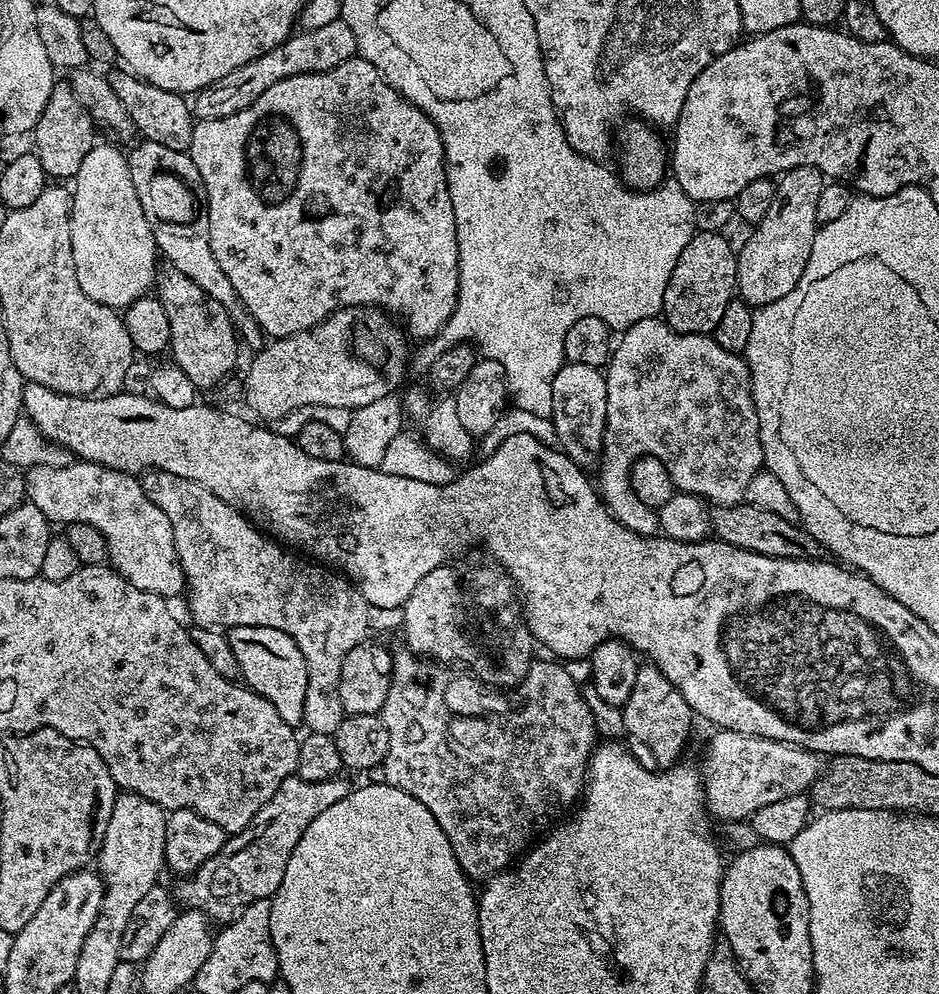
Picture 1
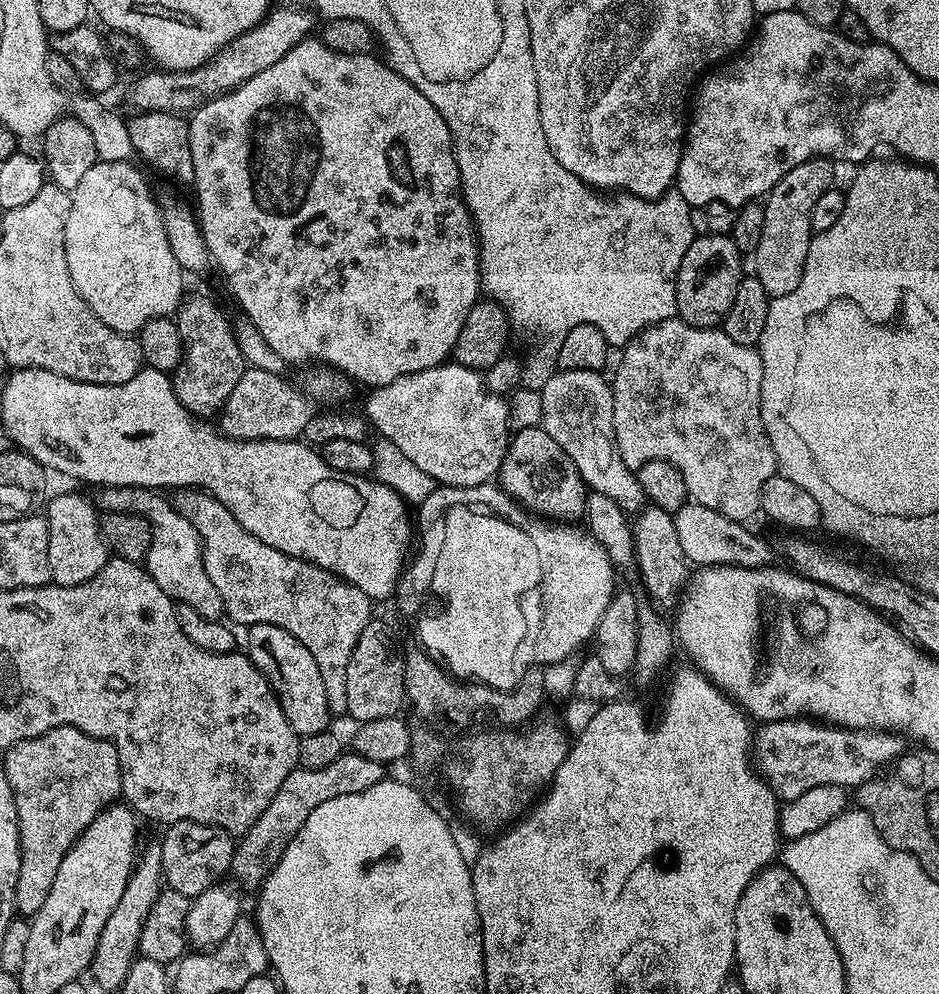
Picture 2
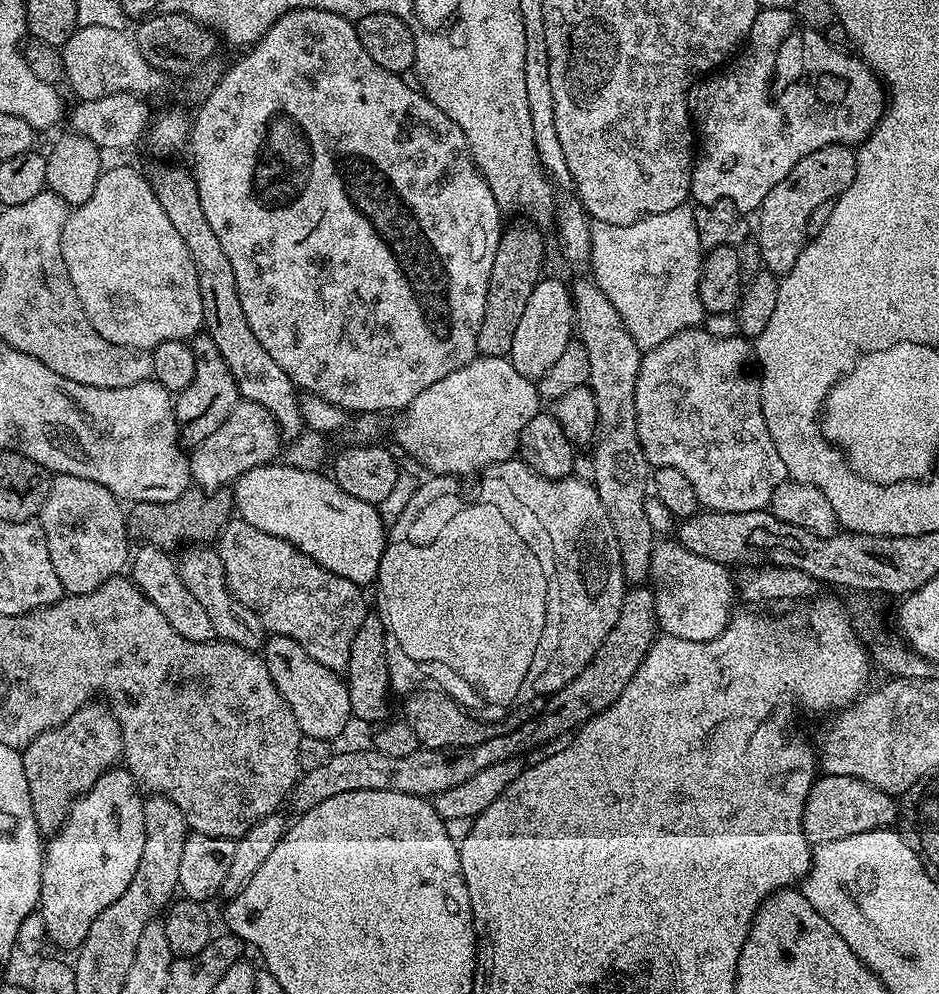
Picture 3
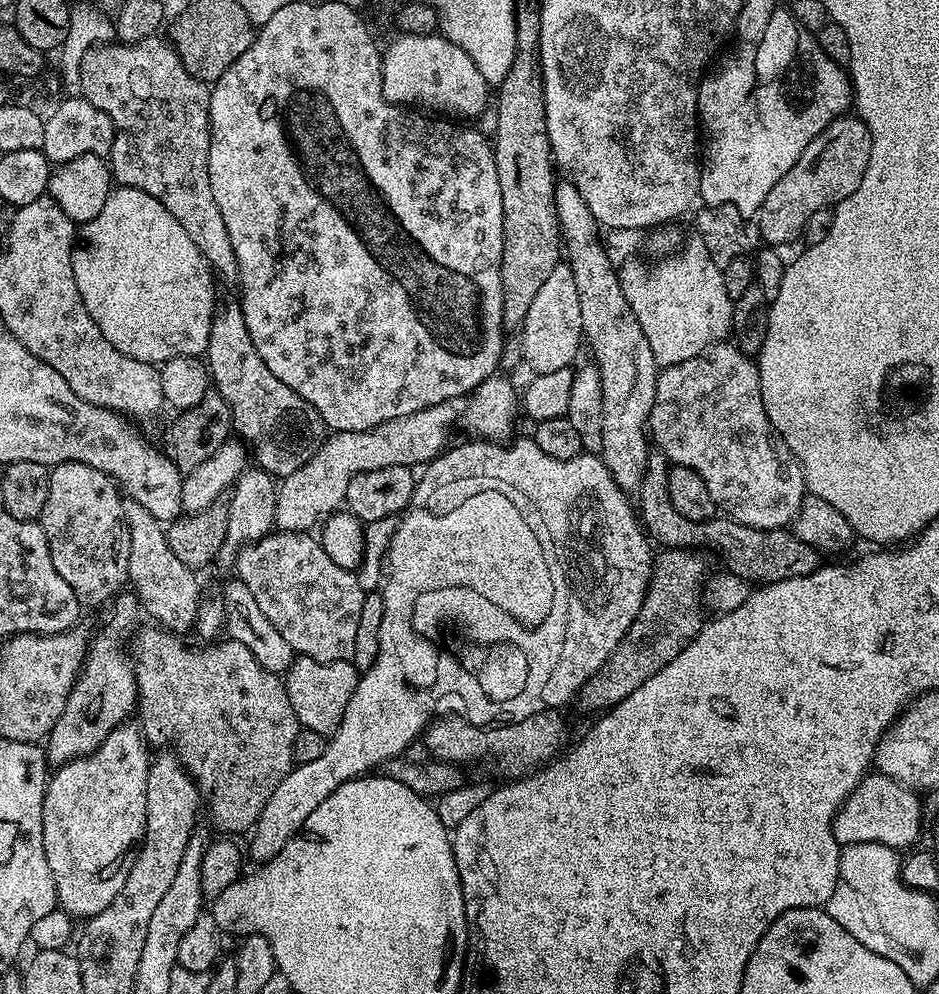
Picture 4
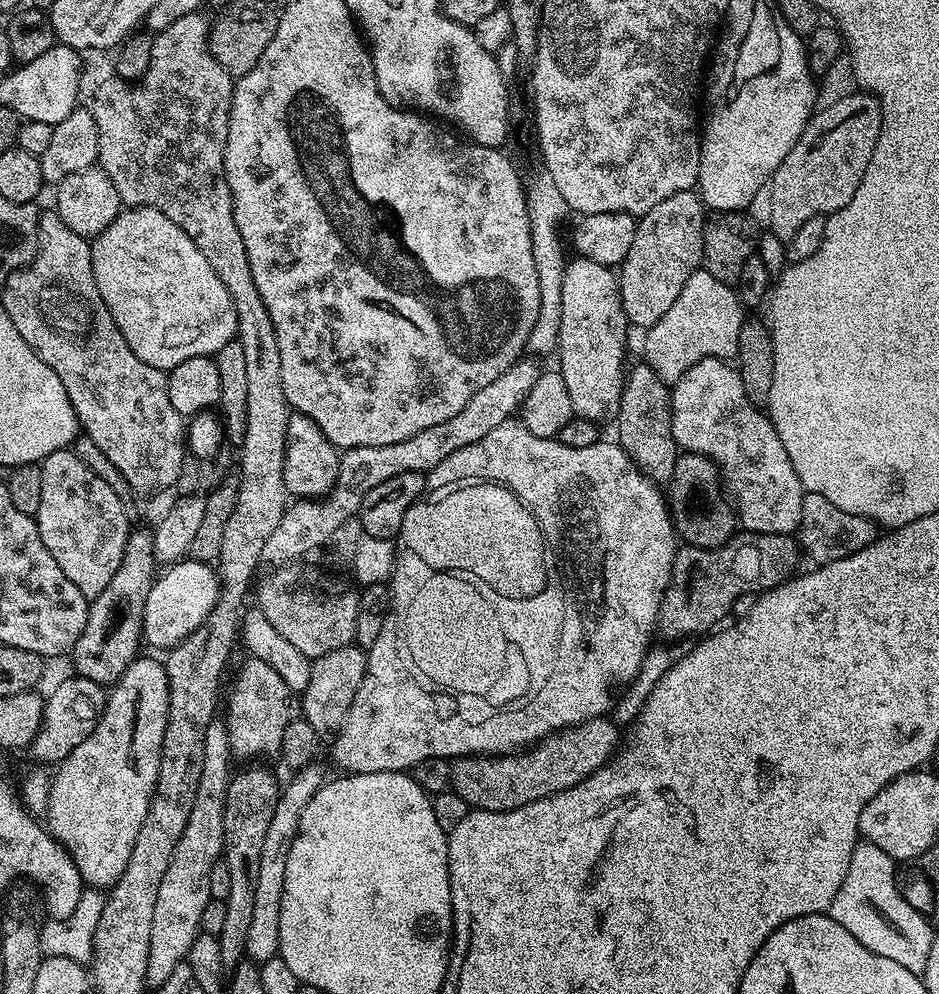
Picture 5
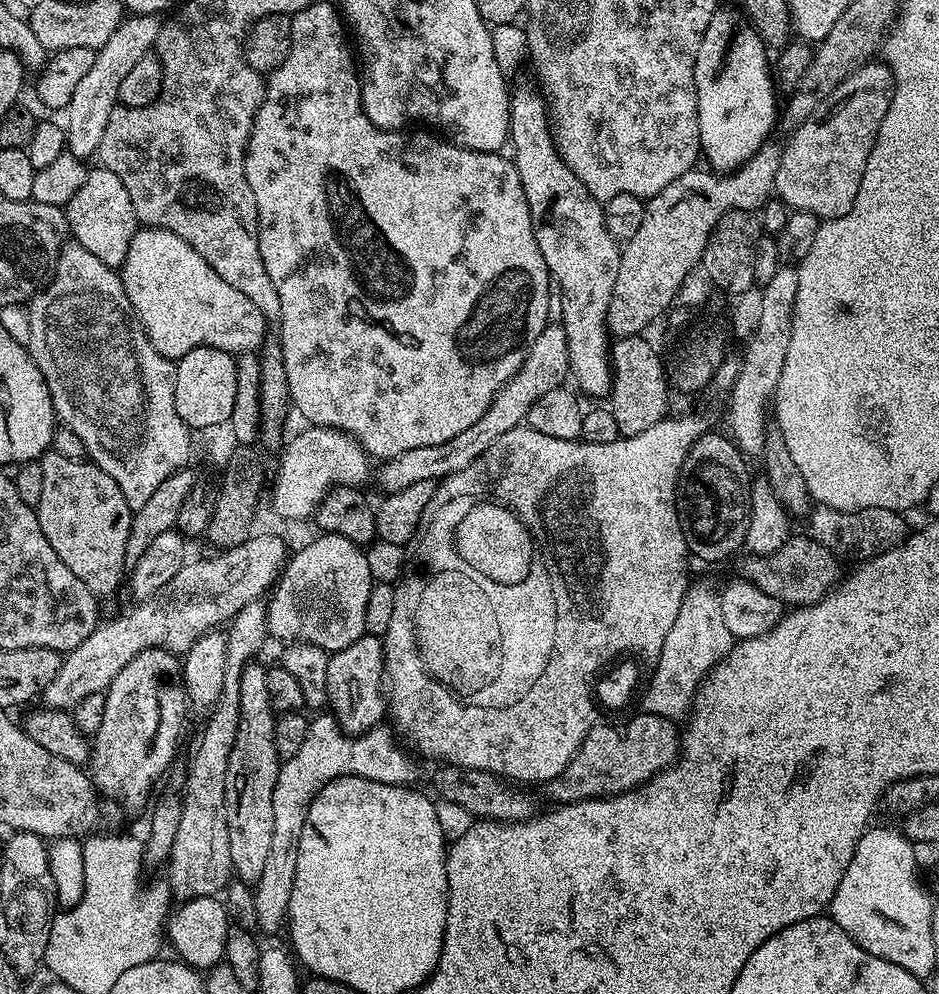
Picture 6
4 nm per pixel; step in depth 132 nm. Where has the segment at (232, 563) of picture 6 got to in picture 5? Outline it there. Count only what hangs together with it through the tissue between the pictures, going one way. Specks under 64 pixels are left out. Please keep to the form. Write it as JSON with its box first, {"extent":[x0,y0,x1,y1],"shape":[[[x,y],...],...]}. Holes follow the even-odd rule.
{"extent":[142,558,220,650],"shape":[[[185,558],[165,567],[152,581],[152,589],[146,598],[142,636],[156,648],[171,650],[180,644],[214,610],[220,597],[220,578],[217,569],[203,560]]]}

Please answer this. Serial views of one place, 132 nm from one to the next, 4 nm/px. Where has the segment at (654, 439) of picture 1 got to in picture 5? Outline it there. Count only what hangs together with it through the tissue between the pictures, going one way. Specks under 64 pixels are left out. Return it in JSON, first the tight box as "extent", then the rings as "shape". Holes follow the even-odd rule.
{"extent":[670,356,804,536],"shape":[[[713,356],[702,358],[702,362],[690,366],[690,370],[682,374],[679,382],[671,385],[670,391],[672,437],[676,440],[677,449],[709,456],[720,465],[725,485],[731,491],[732,488],[736,491],[734,507],[739,523],[750,532],[783,536],[795,533],[802,518],[804,487],[798,478],[798,470],[794,470],[794,462],[790,462],[790,454],[786,454],[786,446],[782,446],[782,438],[778,438],[778,430],[774,430],[769,413],[756,408],[754,402],[750,402],[746,386],[742,386],[739,371],[729,361]]]}

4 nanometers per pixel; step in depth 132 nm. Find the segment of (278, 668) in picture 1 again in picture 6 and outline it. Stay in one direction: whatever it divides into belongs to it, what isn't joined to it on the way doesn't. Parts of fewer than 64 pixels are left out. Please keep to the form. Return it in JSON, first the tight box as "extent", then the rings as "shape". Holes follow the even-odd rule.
{"extent":[326,635,386,734],"shape":[[[362,635],[345,649],[331,653],[326,668],[328,708],[341,728],[349,734],[369,732],[386,716],[386,673],[384,641],[378,636]]]}

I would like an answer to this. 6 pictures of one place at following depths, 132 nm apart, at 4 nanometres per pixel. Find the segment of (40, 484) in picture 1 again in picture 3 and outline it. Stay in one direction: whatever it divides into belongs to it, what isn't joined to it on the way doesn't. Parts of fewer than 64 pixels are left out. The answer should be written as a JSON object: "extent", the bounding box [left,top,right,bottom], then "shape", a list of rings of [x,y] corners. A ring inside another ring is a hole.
{"extent":[178,546,266,653],"shape":[[[212,546],[185,547],[179,553],[178,567],[186,590],[190,590],[190,594],[194,594],[194,598],[198,598],[198,603],[205,608],[217,637],[259,653],[266,639],[264,623],[258,618],[258,614],[254,614],[254,610],[242,606],[242,602],[238,602],[238,598],[234,598],[234,594],[228,591],[224,563],[219,551]]]}

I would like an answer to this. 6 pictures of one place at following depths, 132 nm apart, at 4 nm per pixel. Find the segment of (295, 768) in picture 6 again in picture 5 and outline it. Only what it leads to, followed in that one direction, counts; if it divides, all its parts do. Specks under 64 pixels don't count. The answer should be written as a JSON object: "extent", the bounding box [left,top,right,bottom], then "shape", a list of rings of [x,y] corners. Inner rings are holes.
{"extent":[246,767,326,962],"shape":[[[316,767],[299,769],[293,775],[296,777],[281,787],[278,806],[274,806],[274,818],[270,818],[270,830],[266,830],[266,839],[262,845],[262,862],[258,862],[258,890],[254,890],[254,918],[250,918],[250,931],[246,933],[246,956],[253,962],[274,958],[280,950],[278,926],[286,880],[286,858],[290,858],[290,846],[294,846],[302,810],[306,810],[310,798],[314,798],[314,794],[318,794],[318,790],[326,782],[323,770]]]}

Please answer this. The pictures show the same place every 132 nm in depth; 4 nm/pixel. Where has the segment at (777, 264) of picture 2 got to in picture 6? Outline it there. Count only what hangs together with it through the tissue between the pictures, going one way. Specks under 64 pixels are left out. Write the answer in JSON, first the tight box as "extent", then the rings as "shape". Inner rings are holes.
{"extent":[774,64,895,221],"shape":[[[864,64],[837,86],[806,122],[791,129],[792,137],[780,153],[774,189],[789,210],[809,212],[825,221],[846,214],[854,206],[862,174],[866,174],[866,161],[878,138],[878,126],[882,126],[882,118],[886,118],[886,110],[894,98],[895,85],[894,74],[887,64]]]}

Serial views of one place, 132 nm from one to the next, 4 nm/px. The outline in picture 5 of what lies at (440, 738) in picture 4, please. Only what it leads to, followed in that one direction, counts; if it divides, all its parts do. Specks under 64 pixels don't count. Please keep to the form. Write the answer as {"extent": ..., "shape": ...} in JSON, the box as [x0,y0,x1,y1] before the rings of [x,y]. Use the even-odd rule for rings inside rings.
{"extent":[451,716,622,812],"shape":[[[599,716],[576,724],[573,728],[563,728],[561,732],[553,732],[551,736],[541,740],[540,743],[531,745],[519,754],[506,756],[462,756],[451,761],[452,779],[451,791],[466,802],[469,809],[481,812],[505,812],[518,810],[518,806],[526,806],[530,802],[538,802],[538,798],[546,798],[555,792],[570,790],[570,786],[578,786],[590,774],[594,774],[601,766],[608,763],[616,755],[622,744],[622,732],[611,719]]]}

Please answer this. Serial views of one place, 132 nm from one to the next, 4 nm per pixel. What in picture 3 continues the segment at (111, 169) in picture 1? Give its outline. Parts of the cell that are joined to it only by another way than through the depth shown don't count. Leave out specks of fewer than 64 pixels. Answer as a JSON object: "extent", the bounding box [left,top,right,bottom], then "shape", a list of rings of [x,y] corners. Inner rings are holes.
{"extent":[62,168,203,349],"shape":[[[108,168],[101,171],[98,186],[86,202],[75,205],[62,226],[62,258],[70,274],[70,282],[90,318],[90,326],[106,338],[127,348],[153,349],[162,342],[191,341],[203,329],[202,293],[198,290],[198,274],[186,242],[174,230],[166,210],[162,210],[149,177],[132,168]]]}

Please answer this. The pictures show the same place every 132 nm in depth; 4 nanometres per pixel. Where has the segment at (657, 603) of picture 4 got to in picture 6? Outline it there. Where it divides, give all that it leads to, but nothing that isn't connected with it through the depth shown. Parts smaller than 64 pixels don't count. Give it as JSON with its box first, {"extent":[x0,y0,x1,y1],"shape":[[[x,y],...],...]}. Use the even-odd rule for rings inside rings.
{"extent":[743,535,842,606],"shape":[[[793,535],[788,539],[780,549],[774,553],[766,554],[765,556],[749,555],[748,561],[744,564],[743,579],[752,581],[757,588],[764,591],[770,598],[780,600],[784,606],[807,606],[809,604],[817,604],[820,599],[828,595],[842,579],[841,561],[830,550],[826,550],[826,546],[822,546],[816,540],[813,540],[811,535],[804,536]]]}

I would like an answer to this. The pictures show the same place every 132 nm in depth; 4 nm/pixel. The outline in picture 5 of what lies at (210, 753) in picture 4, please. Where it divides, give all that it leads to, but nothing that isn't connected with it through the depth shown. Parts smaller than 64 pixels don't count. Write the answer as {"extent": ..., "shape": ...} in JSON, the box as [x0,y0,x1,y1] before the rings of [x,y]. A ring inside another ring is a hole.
{"extent":[226,659,298,762],"shape":[[[245,659],[245,664],[236,672],[236,681],[232,684],[232,693],[227,693],[226,708],[228,704],[228,737],[230,750],[233,757],[244,759],[248,762],[251,756],[272,756],[279,753],[282,746],[282,730],[297,719],[298,696],[282,682],[282,677],[277,674],[266,662]]]}

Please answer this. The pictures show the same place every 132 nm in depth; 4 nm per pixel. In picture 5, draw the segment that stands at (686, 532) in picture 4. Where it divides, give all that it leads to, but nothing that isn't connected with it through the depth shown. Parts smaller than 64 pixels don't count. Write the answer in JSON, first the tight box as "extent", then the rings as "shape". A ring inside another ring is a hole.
{"extent":[614,362,678,486],"shape":[[[639,362],[627,369],[622,390],[622,402],[614,421],[615,439],[629,458],[640,467],[657,486],[667,485],[674,474],[678,449],[672,437],[672,393],[647,362]]]}

